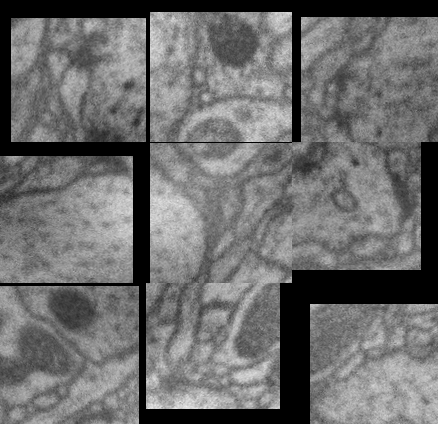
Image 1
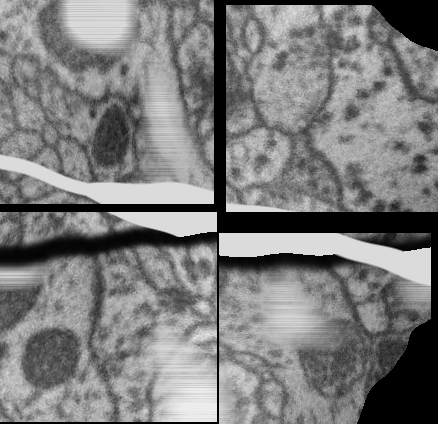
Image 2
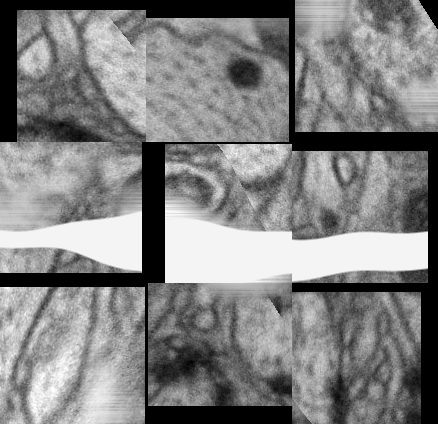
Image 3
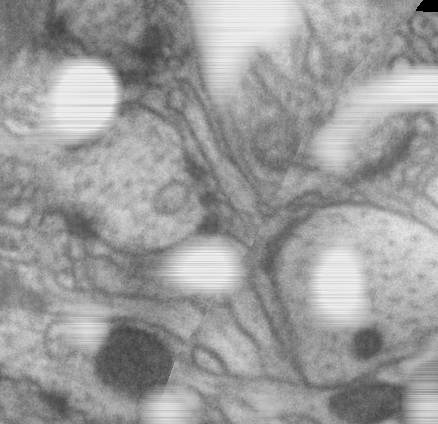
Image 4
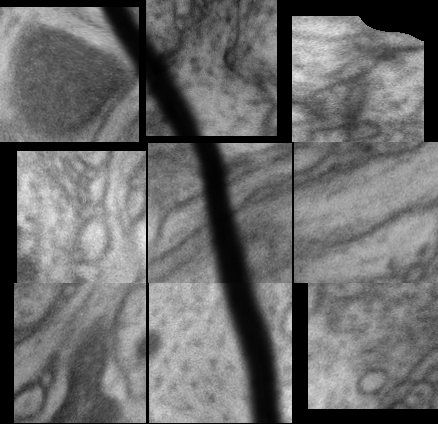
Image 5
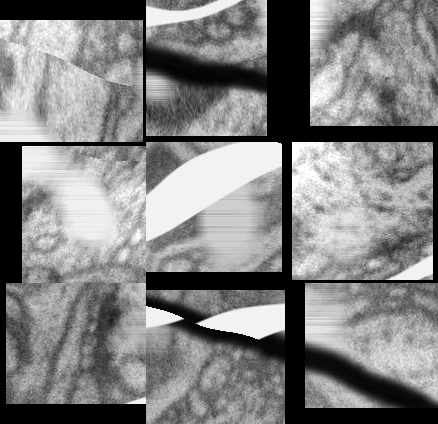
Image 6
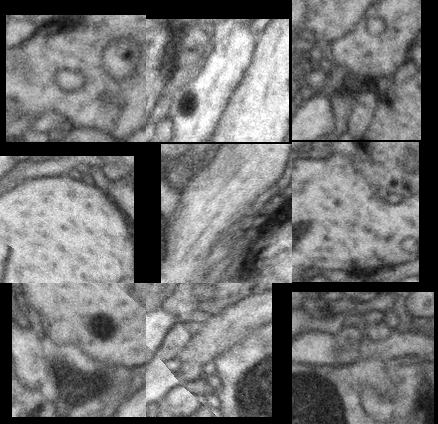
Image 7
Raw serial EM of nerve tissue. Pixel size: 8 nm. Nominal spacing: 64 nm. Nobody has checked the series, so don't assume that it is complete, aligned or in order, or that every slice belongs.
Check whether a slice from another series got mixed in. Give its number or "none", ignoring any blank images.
2

